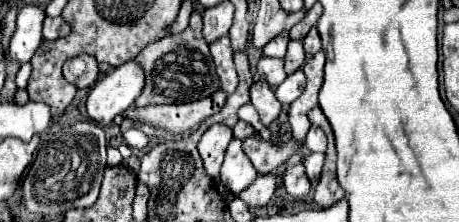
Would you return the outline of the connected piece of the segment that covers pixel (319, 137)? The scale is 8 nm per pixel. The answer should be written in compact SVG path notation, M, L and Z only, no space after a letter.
M311 125L309 133L307 133L307 139L305 139L305 147L307 147L307 151L325 153L325 149L327 149L327 137L325 137L325 133L319 127Z

